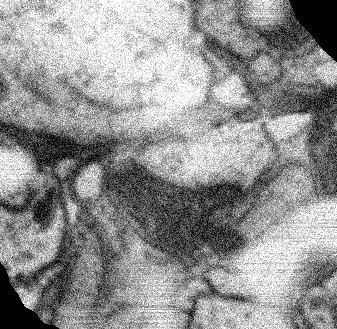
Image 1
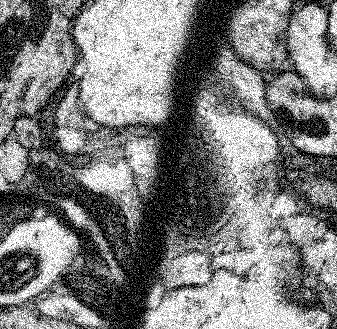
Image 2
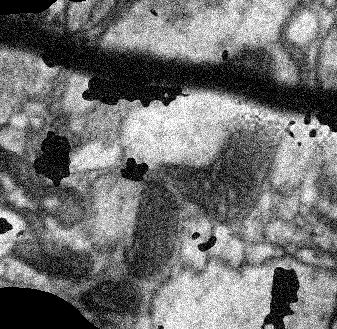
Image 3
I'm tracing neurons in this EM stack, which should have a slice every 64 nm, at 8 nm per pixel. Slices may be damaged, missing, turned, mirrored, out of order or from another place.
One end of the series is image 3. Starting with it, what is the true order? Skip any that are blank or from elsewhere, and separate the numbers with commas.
3, 2, 1

